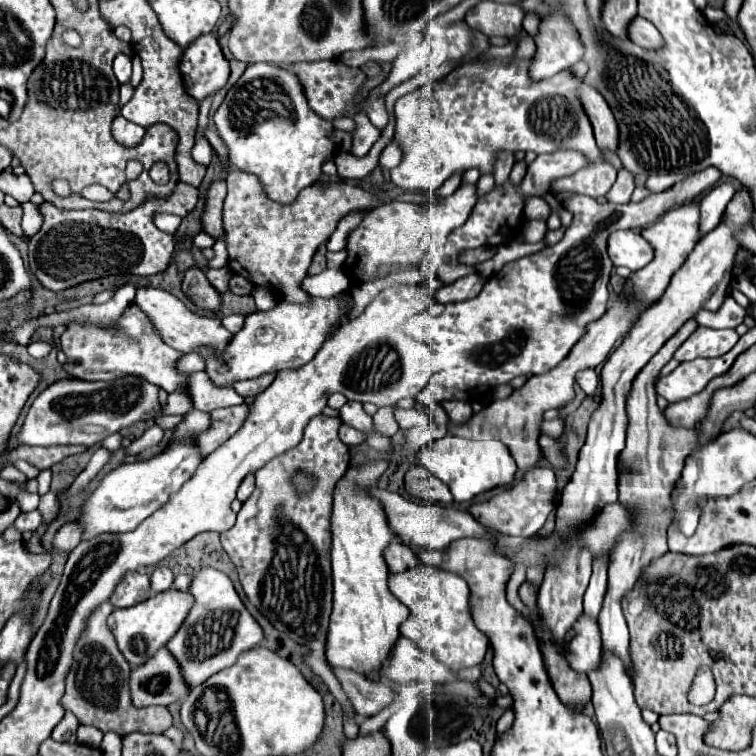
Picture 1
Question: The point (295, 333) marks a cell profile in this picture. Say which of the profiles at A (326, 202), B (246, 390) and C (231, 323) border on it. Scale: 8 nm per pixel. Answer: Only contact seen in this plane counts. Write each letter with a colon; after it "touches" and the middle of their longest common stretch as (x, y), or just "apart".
A: touches (293, 302)
B: touches (253, 378)
C: touches (242, 325)

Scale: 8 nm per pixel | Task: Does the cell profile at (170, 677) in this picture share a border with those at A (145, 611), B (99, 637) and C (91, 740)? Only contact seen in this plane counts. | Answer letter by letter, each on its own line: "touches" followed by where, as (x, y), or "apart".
A: touches (148, 658)
B: touches (131, 697)
C: apart

